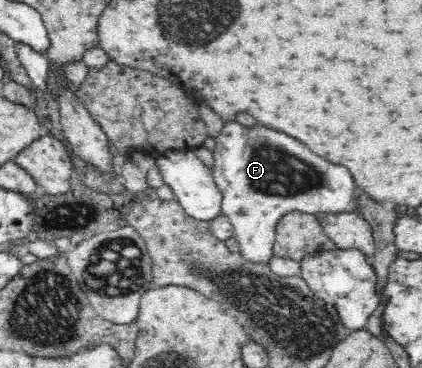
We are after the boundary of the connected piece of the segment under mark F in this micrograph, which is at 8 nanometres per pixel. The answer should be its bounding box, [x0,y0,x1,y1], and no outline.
[212,123,356,262]

